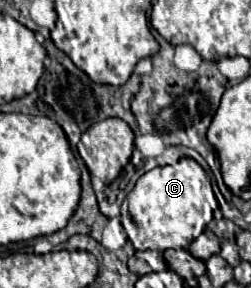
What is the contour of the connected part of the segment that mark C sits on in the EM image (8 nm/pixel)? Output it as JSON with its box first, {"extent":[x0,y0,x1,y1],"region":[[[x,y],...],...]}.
{"extent":[119,158,223,250],"region":[[[182,158],[175,166],[161,166],[145,172],[126,196],[119,216],[135,250],[189,248],[211,220],[223,219],[219,202],[205,170],[192,158]]]}

